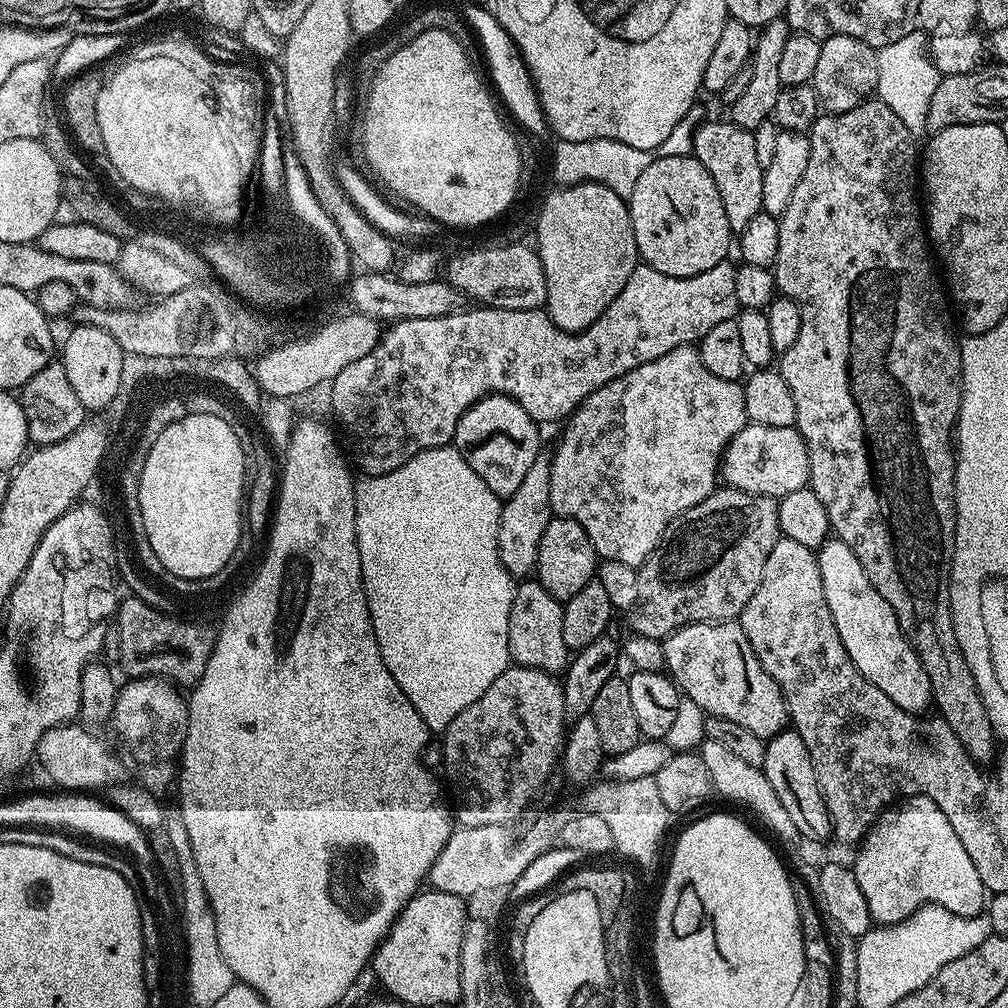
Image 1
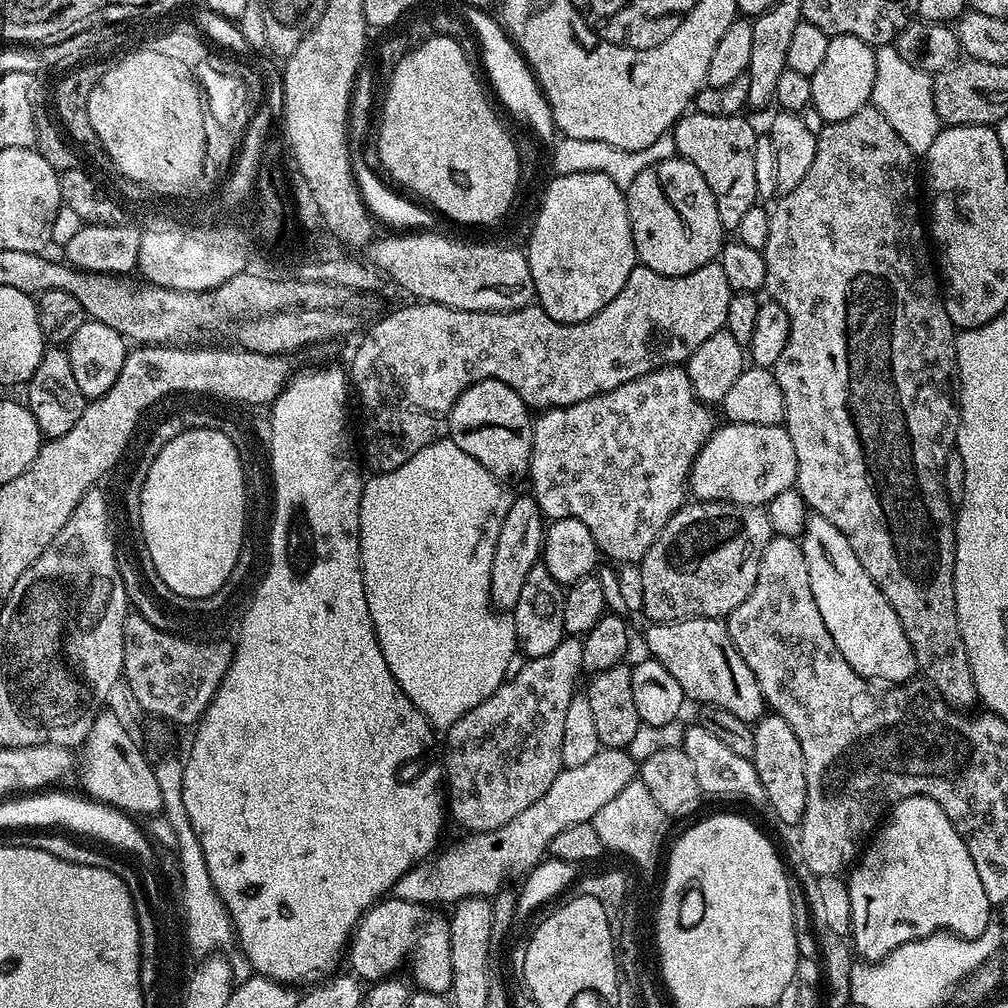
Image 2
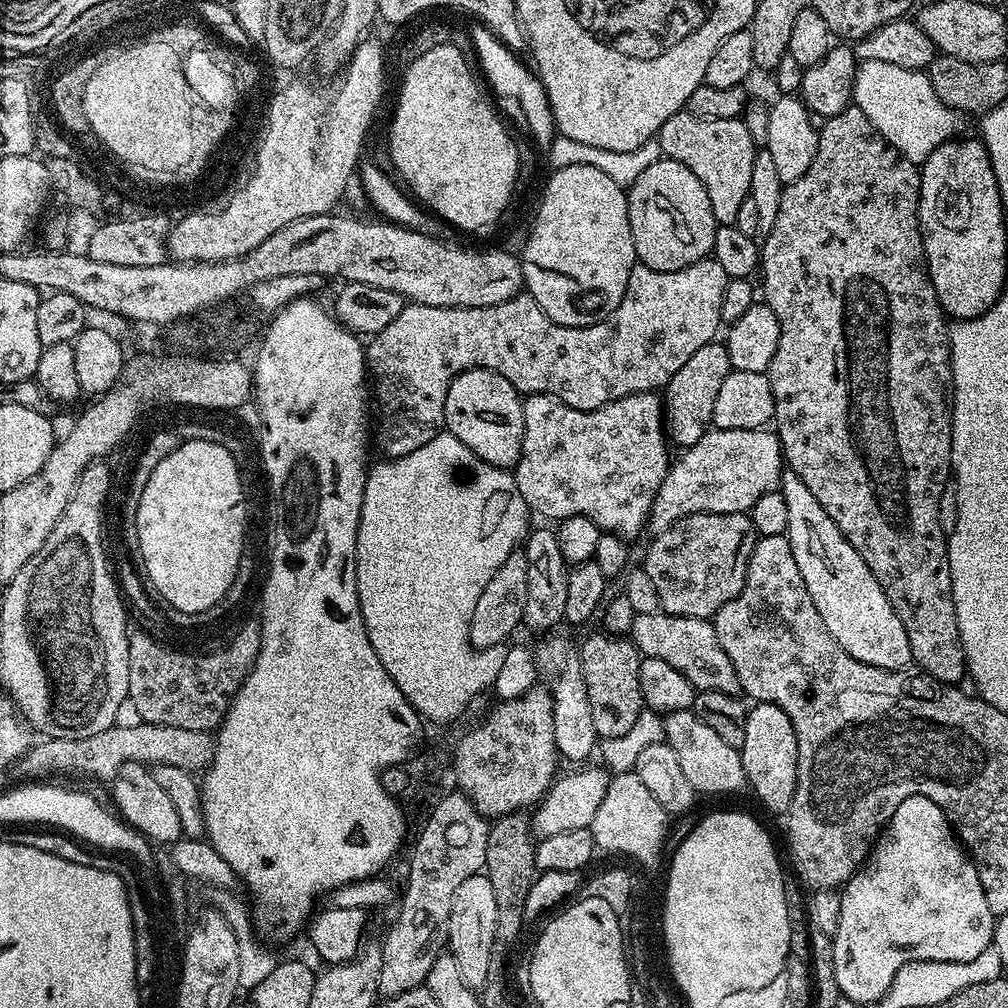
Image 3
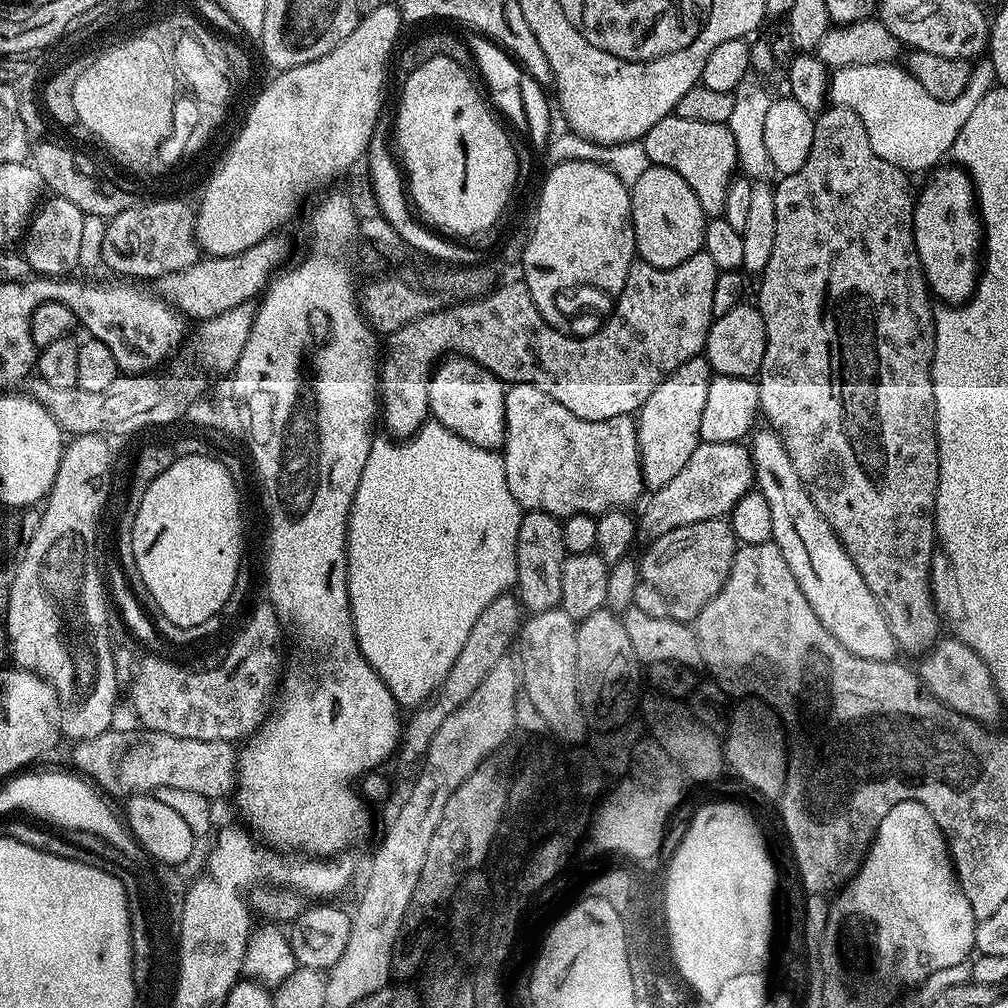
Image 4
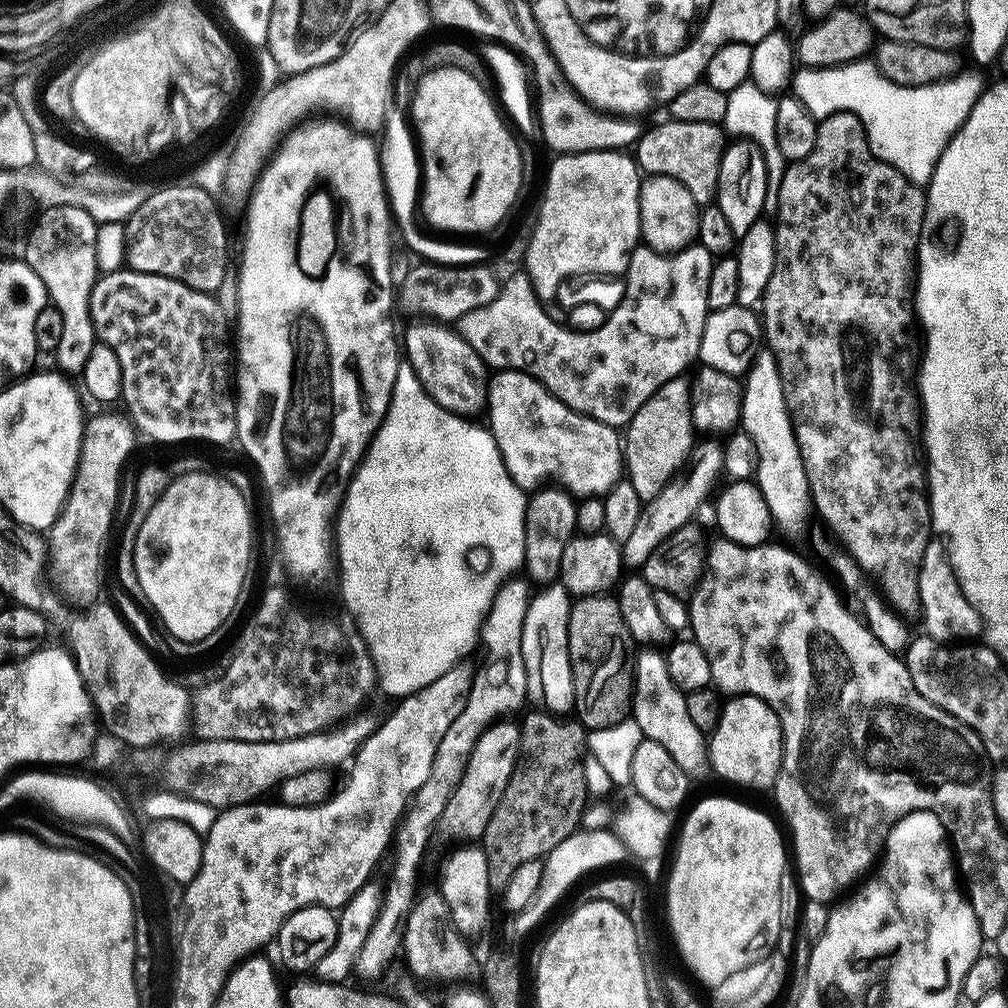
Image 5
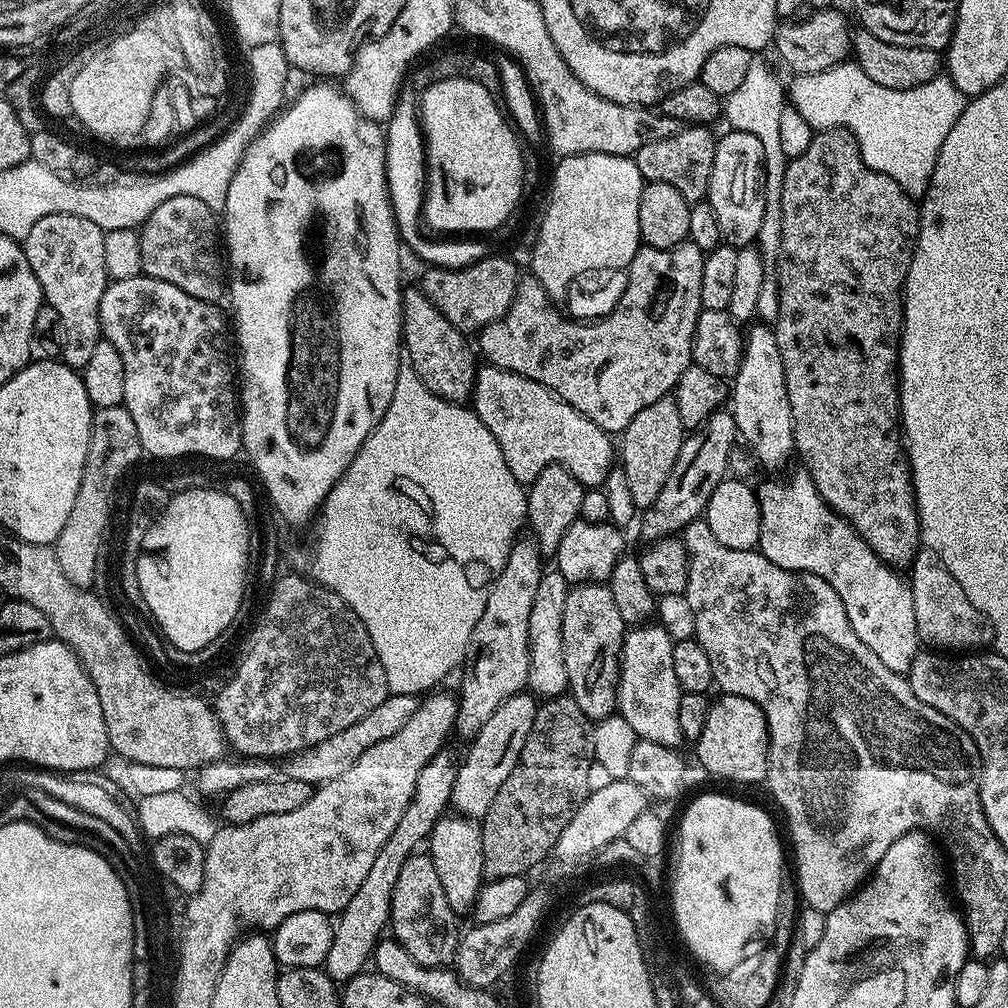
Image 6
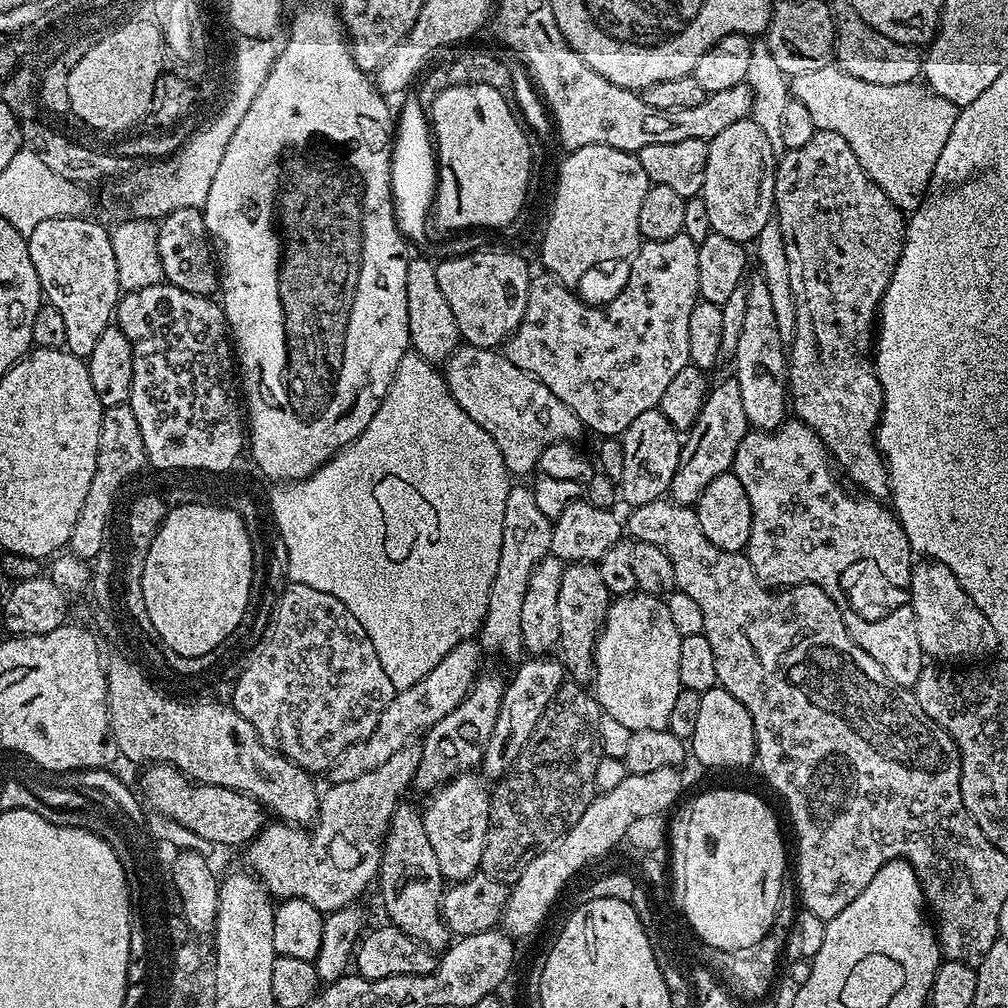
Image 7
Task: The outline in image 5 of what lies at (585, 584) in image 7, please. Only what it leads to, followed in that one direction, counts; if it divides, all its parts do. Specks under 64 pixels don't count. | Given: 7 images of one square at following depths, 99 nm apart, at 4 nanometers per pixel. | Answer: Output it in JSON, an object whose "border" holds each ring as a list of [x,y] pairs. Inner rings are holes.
{"border":[[[615,595],[582,596],[573,603],[568,627],[568,653],[570,670],[574,678],[575,715],[588,730],[606,730],[606,726],[618,726],[618,722],[629,719],[632,711],[632,681],[634,668],[630,663],[628,647],[633,647],[632,635],[622,622],[622,610],[618,610]]]}

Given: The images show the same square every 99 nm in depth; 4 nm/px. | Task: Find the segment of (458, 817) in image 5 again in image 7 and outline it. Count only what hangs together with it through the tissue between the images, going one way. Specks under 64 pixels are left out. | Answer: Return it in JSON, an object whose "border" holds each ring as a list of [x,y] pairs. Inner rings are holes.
{"border":[[[528,658],[528,661],[526,660],[519,665],[521,668],[517,670],[516,677],[505,683],[498,722],[494,724],[494,731],[490,734],[484,756],[480,759],[483,775],[489,781],[492,779],[492,782],[499,781],[500,777],[505,776],[512,763],[518,758],[518,754],[522,754],[522,746],[526,746],[530,734],[534,734],[534,726],[538,726],[538,718],[542,718],[546,706],[550,706],[554,694],[563,686],[566,679],[564,666],[559,659]]]}

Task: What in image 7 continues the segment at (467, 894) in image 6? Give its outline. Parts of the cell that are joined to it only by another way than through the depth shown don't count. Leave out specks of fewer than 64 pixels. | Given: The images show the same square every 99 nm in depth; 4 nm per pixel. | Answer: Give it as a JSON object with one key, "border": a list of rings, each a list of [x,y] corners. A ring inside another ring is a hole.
{"border":[[[471,771],[455,776],[449,784],[431,793],[429,800],[432,801],[428,809],[422,812],[426,838],[430,838],[430,847],[438,857],[438,870],[448,882],[465,880],[480,872],[482,846],[486,846],[486,830],[490,818],[490,792],[487,787],[484,789],[485,781],[476,775],[475,771]]]}

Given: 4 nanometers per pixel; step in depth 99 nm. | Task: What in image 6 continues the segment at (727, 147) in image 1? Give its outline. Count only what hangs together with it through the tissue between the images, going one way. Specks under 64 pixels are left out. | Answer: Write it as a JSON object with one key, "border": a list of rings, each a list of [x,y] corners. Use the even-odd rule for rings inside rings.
{"border":[[[684,126],[674,134],[646,142],[634,153],[640,175],[648,182],[666,182],[689,202],[707,197],[717,137],[708,126]]]}

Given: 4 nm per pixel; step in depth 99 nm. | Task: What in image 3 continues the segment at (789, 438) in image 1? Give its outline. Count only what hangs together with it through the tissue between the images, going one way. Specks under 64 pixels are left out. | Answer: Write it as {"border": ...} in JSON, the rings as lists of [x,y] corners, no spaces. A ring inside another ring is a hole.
{"border":[[[763,428],[754,430],[709,429],[698,442],[681,453],[682,458],[669,467],[668,474],[655,496],[648,515],[647,531],[657,536],[674,522],[694,513],[747,513],[762,494],[775,491],[784,473],[783,448],[775,431]]]}

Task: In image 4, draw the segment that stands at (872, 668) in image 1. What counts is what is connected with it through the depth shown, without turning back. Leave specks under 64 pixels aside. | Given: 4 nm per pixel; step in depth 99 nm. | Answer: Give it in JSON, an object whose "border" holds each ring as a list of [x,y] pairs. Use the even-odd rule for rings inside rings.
{"border":[[[775,430],[767,431],[757,431],[751,437],[750,451],[755,464],[755,487],[770,502],[774,514],[772,540],[782,550],[790,570],[794,570],[794,576],[822,622],[847,648],[862,658],[896,660],[896,635],[883,606],[870,586],[866,586],[858,566],[834,534],[828,519],[810,498],[783,437]]]}

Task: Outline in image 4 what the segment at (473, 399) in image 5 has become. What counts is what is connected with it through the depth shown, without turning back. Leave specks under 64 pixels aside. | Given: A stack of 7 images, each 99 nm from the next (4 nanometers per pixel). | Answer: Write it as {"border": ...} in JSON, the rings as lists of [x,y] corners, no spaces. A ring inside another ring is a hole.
{"border":[[[459,354],[439,361],[428,387],[428,407],[439,424],[471,444],[493,450],[503,449],[507,420],[506,384],[478,362]]]}

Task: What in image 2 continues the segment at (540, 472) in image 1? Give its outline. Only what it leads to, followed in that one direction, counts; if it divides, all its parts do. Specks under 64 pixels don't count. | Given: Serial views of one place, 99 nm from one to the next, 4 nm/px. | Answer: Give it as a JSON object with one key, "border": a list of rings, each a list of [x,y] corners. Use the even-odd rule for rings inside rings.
{"border":[[[530,494],[517,495],[510,510],[506,510],[506,518],[502,518],[494,562],[490,566],[490,594],[497,609],[511,610],[516,607],[518,594],[522,594],[522,582],[526,582],[526,574],[530,574],[530,570],[541,563],[545,531],[546,518],[540,513],[538,502]]]}

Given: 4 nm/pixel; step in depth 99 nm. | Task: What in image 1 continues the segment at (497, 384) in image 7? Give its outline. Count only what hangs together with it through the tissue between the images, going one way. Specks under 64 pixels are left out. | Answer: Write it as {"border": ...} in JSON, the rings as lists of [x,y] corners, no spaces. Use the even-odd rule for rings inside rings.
{"border":[[[691,344],[678,346],[674,350],[670,350],[670,354],[662,354],[662,358],[654,358],[654,362],[639,364],[637,368],[630,370],[622,378],[604,384],[594,394],[586,397],[584,403],[568,417],[563,425],[565,428],[564,433],[560,436],[560,445],[557,446],[556,453],[551,453],[550,456],[552,461],[550,470],[552,511],[555,515],[565,516],[580,523],[582,530],[586,530],[600,560],[626,562],[626,566],[639,569],[648,555],[658,546],[666,526],[670,526],[670,522],[674,522],[674,518],[678,518],[686,510],[698,506],[698,502],[702,502],[709,494],[716,491],[724,452],[734,436],[748,423],[743,383],[718,378],[718,374],[710,374],[710,370],[706,370],[706,366],[702,362],[699,347]]]}

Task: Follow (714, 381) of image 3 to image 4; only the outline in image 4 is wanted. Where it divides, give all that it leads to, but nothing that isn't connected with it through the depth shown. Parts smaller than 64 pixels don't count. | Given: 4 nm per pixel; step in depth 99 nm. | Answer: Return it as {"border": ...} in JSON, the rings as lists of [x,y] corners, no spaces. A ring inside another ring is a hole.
{"border":[[[707,355],[690,358],[678,366],[674,374],[667,376],[662,386],[658,386],[658,390],[654,390],[654,394],[650,394],[650,398],[646,398],[640,407],[636,437],[645,489],[655,490],[666,486],[700,445],[702,410],[706,407],[706,396],[710,394],[713,375]]]}

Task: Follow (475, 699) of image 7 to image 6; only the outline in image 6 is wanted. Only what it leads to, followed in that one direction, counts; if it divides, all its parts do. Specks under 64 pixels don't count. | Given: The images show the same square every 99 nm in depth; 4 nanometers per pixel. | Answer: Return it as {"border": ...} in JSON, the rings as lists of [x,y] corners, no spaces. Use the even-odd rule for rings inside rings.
{"border":[[[441,750],[422,766],[422,774],[418,774],[418,782],[414,782],[414,794],[402,814],[398,818],[398,826],[394,826],[394,834],[386,838],[386,846],[378,850],[378,858],[374,858],[374,866],[370,866],[370,874],[362,878],[362,886],[350,898],[350,902],[338,914],[332,930],[332,945],[322,965],[325,972],[334,982],[347,982],[358,973],[365,971],[369,963],[376,941],[381,939],[380,932],[389,927],[392,915],[392,895],[394,882],[398,880],[398,870],[402,870],[402,862],[417,851],[416,848],[425,843],[432,835],[432,827],[445,815],[452,799],[454,782],[456,781],[457,757],[452,757],[448,750]]]}

